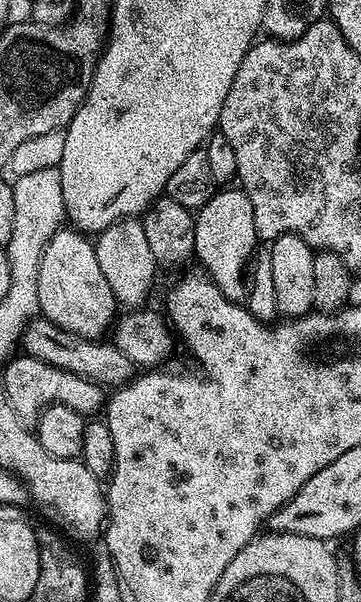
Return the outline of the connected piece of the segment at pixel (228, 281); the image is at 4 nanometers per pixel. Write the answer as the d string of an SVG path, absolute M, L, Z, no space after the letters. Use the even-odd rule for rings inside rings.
M217 189L212 199L196 214L196 248L195 257L200 257L199 265L218 284L218 288L231 302L243 303L248 296L249 283L246 281L246 271L257 253L258 235L254 224L254 208L250 200L244 195L243 189Z

